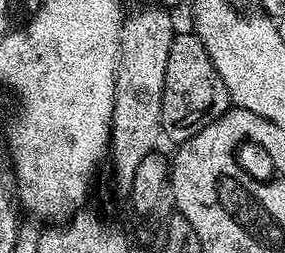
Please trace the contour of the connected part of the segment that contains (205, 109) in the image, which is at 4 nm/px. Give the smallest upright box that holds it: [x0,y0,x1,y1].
[161,33,231,144]

